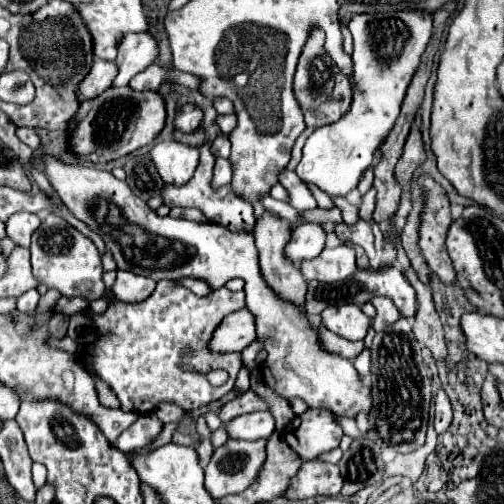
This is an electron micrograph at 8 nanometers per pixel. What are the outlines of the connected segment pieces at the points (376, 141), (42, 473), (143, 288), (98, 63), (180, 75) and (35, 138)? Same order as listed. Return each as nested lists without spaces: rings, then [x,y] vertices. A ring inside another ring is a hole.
[[[405,10],[405,12],[387,12],[387,14],[355,14],[349,24],[347,24],[351,36],[353,36],[353,102],[351,108],[347,110],[345,116],[341,116],[337,122],[315,128],[315,132],[307,138],[303,146],[303,158],[297,164],[295,172],[301,180],[311,182],[325,190],[329,196],[345,196],[349,190],[353,190],[361,174],[373,164],[373,154],[375,150],[383,144],[387,138],[389,130],[395,126],[395,120],[399,118],[401,102],[405,98],[407,86],[421,62],[421,56],[431,40],[433,34],[433,16],[427,12],[417,12],[417,10]]]
[[[33,462],[32,478],[33,478],[34,485],[37,489],[44,486],[46,484],[46,478],[47,478],[46,467],[39,462]]]
[[[117,272],[117,280],[113,284],[113,296],[115,300],[121,302],[129,302],[129,304],[137,304],[143,302],[145,298],[149,298],[155,290],[155,284],[151,278],[141,278],[133,272]]]
[[[97,58],[91,72],[87,74],[87,78],[81,82],[81,86],[77,90],[79,98],[89,100],[89,98],[99,96],[101,92],[105,92],[107,88],[113,86],[115,76],[117,76],[117,64]]]
[[[155,64],[155,66],[149,66],[143,72],[135,74],[131,78],[129,86],[133,90],[141,92],[141,90],[155,90],[155,88],[159,88],[165,82],[178,83],[189,88],[197,88],[201,80],[197,76],[175,70],[175,68],[165,68],[165,66],[157,66]]]
[[[17,128],[17,136],[19,136],[21,142],[25,142],[33,152],[43,146],[43,144],[41,144],[41,138],[39,138],[39,134],[37,134],[37,130],[33,130],[33,128]]]

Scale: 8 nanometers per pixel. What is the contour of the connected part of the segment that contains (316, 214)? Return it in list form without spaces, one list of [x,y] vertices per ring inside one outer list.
[[[317,207],[313,210],[304,212],[302,217],[305,222],[322,223],[327,225],[340,223],[343,221],[341,210],[337,207],[329,210],[324,210]]]

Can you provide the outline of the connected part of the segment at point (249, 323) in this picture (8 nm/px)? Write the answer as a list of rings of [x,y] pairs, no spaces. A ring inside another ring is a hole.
[[[243,308],[223,318],[223,322],[213,332],[213,338],[209,340],[209,350],[217,354],[243,352],[243,348],[247,348],[255,338],[257,334],[253,314]]]

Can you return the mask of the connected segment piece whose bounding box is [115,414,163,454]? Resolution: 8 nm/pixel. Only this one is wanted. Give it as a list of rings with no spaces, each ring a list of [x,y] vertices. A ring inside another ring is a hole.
[[[143,414],[133,422],[115,442],[115,448],[129,454],[137,448],[147,446],[163,428],[163,422],[155,414]]]

